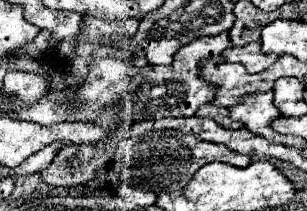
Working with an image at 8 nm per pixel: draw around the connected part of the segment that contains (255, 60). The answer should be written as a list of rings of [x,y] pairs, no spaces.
[[[251,42],[247,46],[231,46],[223,52],[223,60],[227,62],[237,62],[243,64],[247,72],[263,72],[265,68],[271,68],[279,56],[277,54],[263,54],[261,52],[261,42]]]

